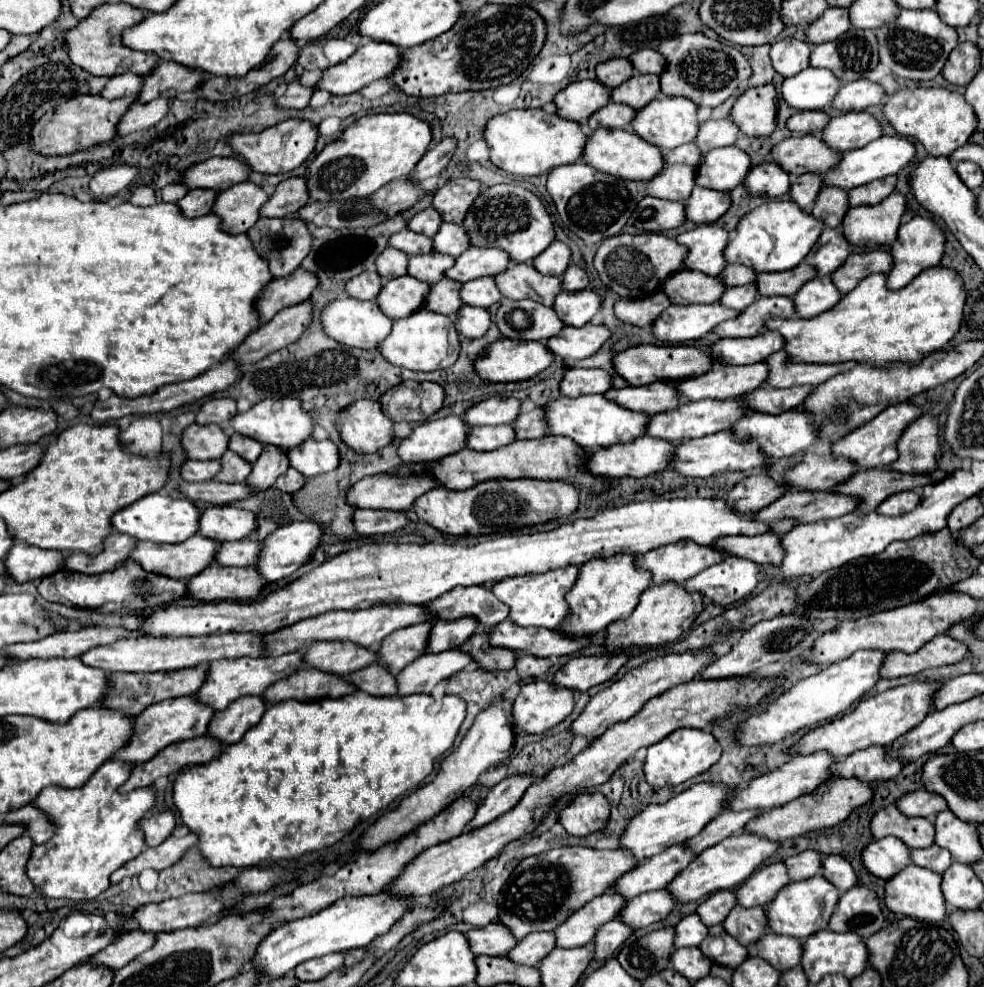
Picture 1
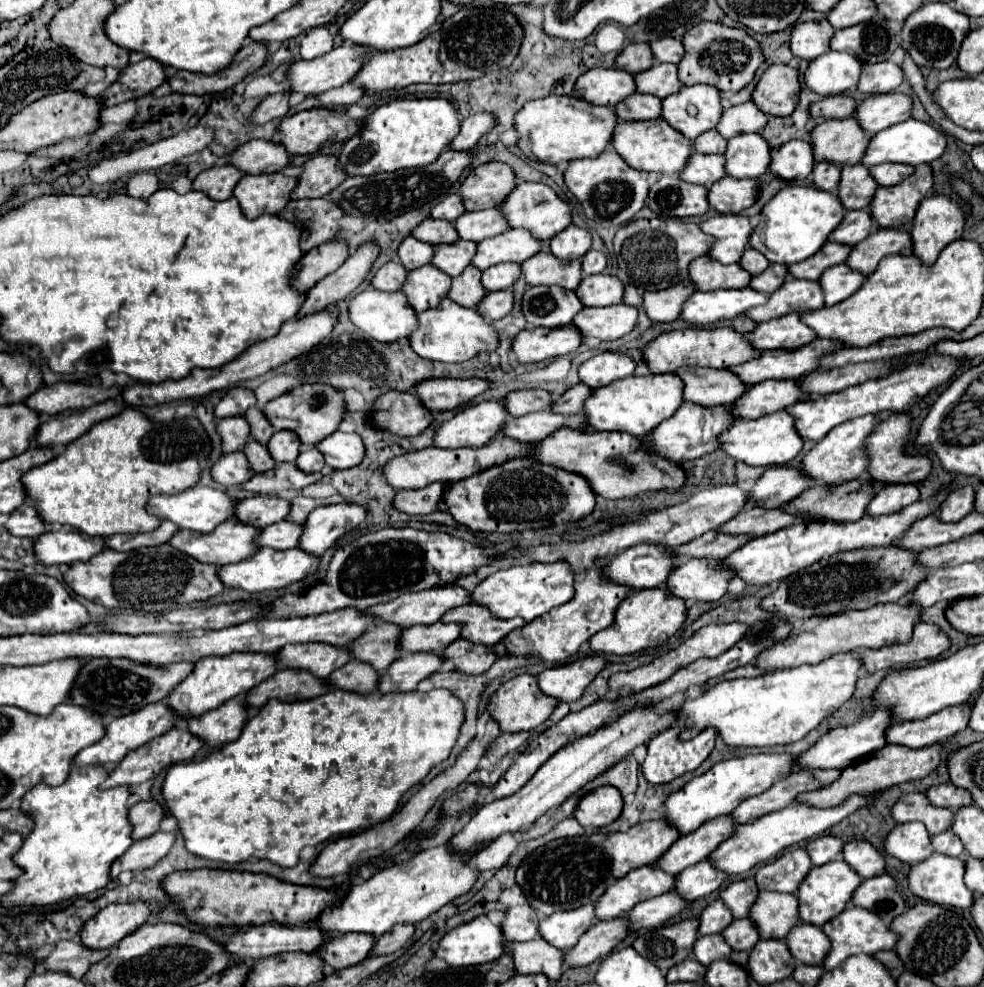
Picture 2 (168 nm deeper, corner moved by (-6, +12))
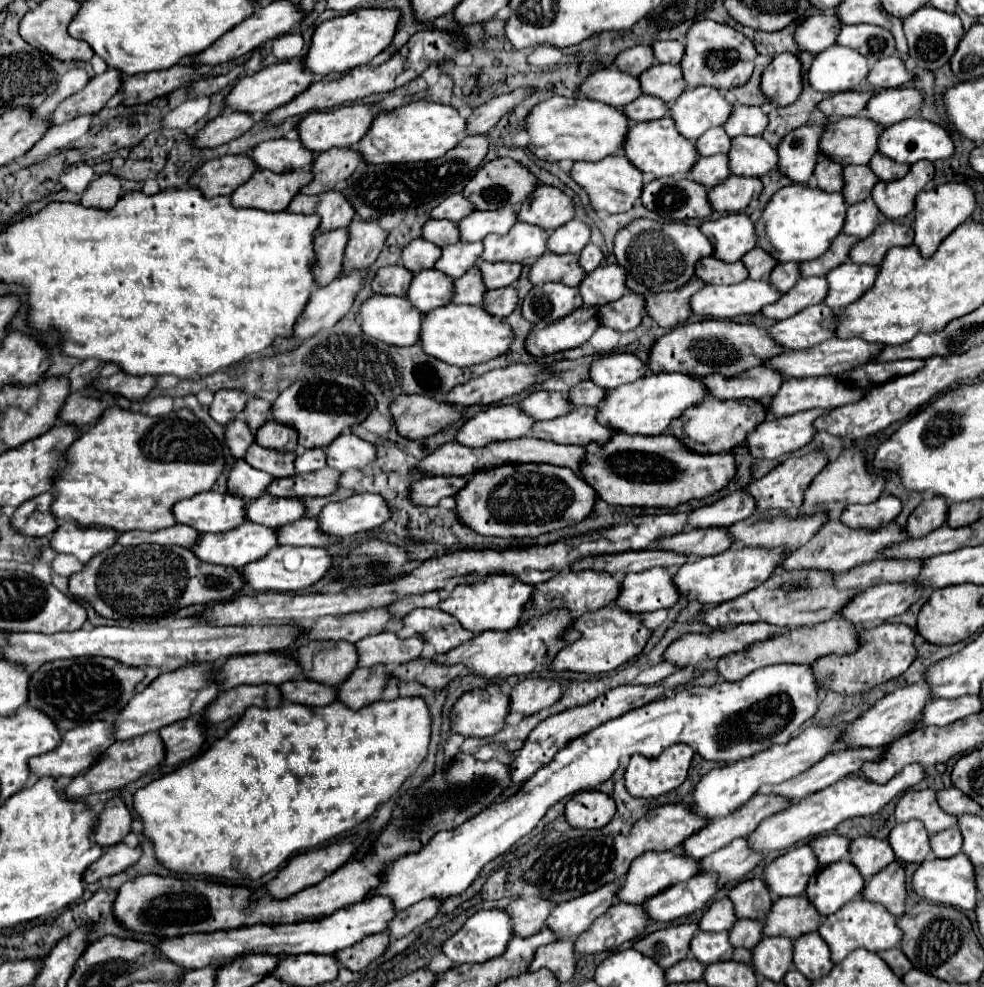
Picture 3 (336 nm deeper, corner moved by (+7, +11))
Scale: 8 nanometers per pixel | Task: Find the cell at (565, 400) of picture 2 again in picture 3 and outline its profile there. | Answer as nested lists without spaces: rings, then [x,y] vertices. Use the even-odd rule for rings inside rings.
[[[584,380],[584,382],[578,382],[570,394],[568,394],[568,400],[574,404],[574,406],[598,406],[598,402],[602,402],[604,398],[604,390],[600,386],[594,386],[594,382],[590,380]]]

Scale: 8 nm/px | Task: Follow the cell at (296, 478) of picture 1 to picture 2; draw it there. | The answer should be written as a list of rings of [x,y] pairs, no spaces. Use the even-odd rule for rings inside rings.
[[[307,447],[299,453],[297,457],[297,467],[305,473],[319,473],[325,469],[325,461],[323,461],[323,455],[319,453],[319,449],[315,447]]]

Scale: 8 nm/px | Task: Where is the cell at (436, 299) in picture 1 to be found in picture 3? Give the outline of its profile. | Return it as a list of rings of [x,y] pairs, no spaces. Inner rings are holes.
[[[472,266],[464,276],[454,280],[454,304],[480,304],[486,288],[480,278],[478,266]]]

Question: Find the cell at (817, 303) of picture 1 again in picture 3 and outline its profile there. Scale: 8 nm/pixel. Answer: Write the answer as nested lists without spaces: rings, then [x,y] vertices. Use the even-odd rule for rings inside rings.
[[[850,260],[832,268],[826,274],[828,296],[824,298],[824,304],[828,308],[832,308],[834,312],[842,310],[850,302],[854,302],[858,298],[858,294],[862,294],[862,290],[872,288],[872,284],[876,280],[876,270],[878,270],[876,266],[854,264]]]

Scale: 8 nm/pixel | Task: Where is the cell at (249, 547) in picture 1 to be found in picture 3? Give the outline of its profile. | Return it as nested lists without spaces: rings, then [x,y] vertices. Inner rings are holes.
[[[302,518],[278,528],[280,546],[328,546],[332,542],[336,542],[336,538],[326,538],[326,534],[318,530],[316,520]]]

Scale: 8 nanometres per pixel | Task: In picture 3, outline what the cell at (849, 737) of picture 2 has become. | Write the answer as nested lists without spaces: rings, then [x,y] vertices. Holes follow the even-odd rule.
[[[924,682],[910,684],[906,688],[898,688],[890,694],[886,694],[870,710],[866,710],[860,718],[856,718],[852,724],[848,724],[842,730],[842,734],[838,738],[838,746],[840,748],[882,748],[882,746],[888,746],[890,742],[894,742],[894,738],[900,738],[902,734],[912,732],[910,722],[914,722],[914,718],[918,718],[918,710],[922,710],[922,706],[928,700],[930,700],[930,690]]]

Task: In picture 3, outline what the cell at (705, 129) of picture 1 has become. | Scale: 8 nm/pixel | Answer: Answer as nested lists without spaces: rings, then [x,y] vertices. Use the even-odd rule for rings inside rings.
[[[734,106],[730,118],[724,122],[724,132],[734,138],[740,134],[746,136],[760,136],[762,130],[766,128],[768,118],[764,116],[764,112],[756,106]]]

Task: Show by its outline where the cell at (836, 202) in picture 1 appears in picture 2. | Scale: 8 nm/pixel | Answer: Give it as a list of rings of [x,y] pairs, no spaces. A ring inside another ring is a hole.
[[[851,165],[851,167],[843,167],[837,193],[845,209],[867,209],[877,187],[879,185],[875,185],[867,167]]]

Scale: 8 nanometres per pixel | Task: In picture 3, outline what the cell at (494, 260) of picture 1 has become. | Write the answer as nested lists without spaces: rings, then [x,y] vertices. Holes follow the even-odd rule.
[[[516,222],[506,236],[488,234],[482,240],[484,252],[480,254],[480,260],[526,264],[546,252],[546,238],[546,230],[538,230],[538,226]]]

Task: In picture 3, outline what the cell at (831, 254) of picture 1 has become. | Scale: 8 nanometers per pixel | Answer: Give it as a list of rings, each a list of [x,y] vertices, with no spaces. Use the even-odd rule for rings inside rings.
[[[870,198],[866,202],[858,202],[858,204],[848,206],[842,232],[856,236],[856,238],[866,238],[872,234],[876,224],[878,224],[878,208]]]

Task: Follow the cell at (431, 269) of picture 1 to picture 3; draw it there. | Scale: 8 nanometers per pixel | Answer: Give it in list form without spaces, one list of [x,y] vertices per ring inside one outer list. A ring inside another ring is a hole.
[[[456,242],[456,244],[450,244],[446,248],[442,248],[442,256],[438,258],[436,266],[440,272],[444,272],[446,276],[450,278],[460,278],[470,266],[476,264],[478,260],[478,254],[482,252],[482,242],[474,242],[474,244],[468,244],[468,242]]]

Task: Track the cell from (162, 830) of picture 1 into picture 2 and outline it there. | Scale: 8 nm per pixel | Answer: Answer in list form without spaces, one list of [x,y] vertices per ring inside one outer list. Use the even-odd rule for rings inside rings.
[[[139,801],[129,807],[129,823],[133,829],[133,839],[145,839],[159,829],[163,819],[163,809],[155,801]]]

